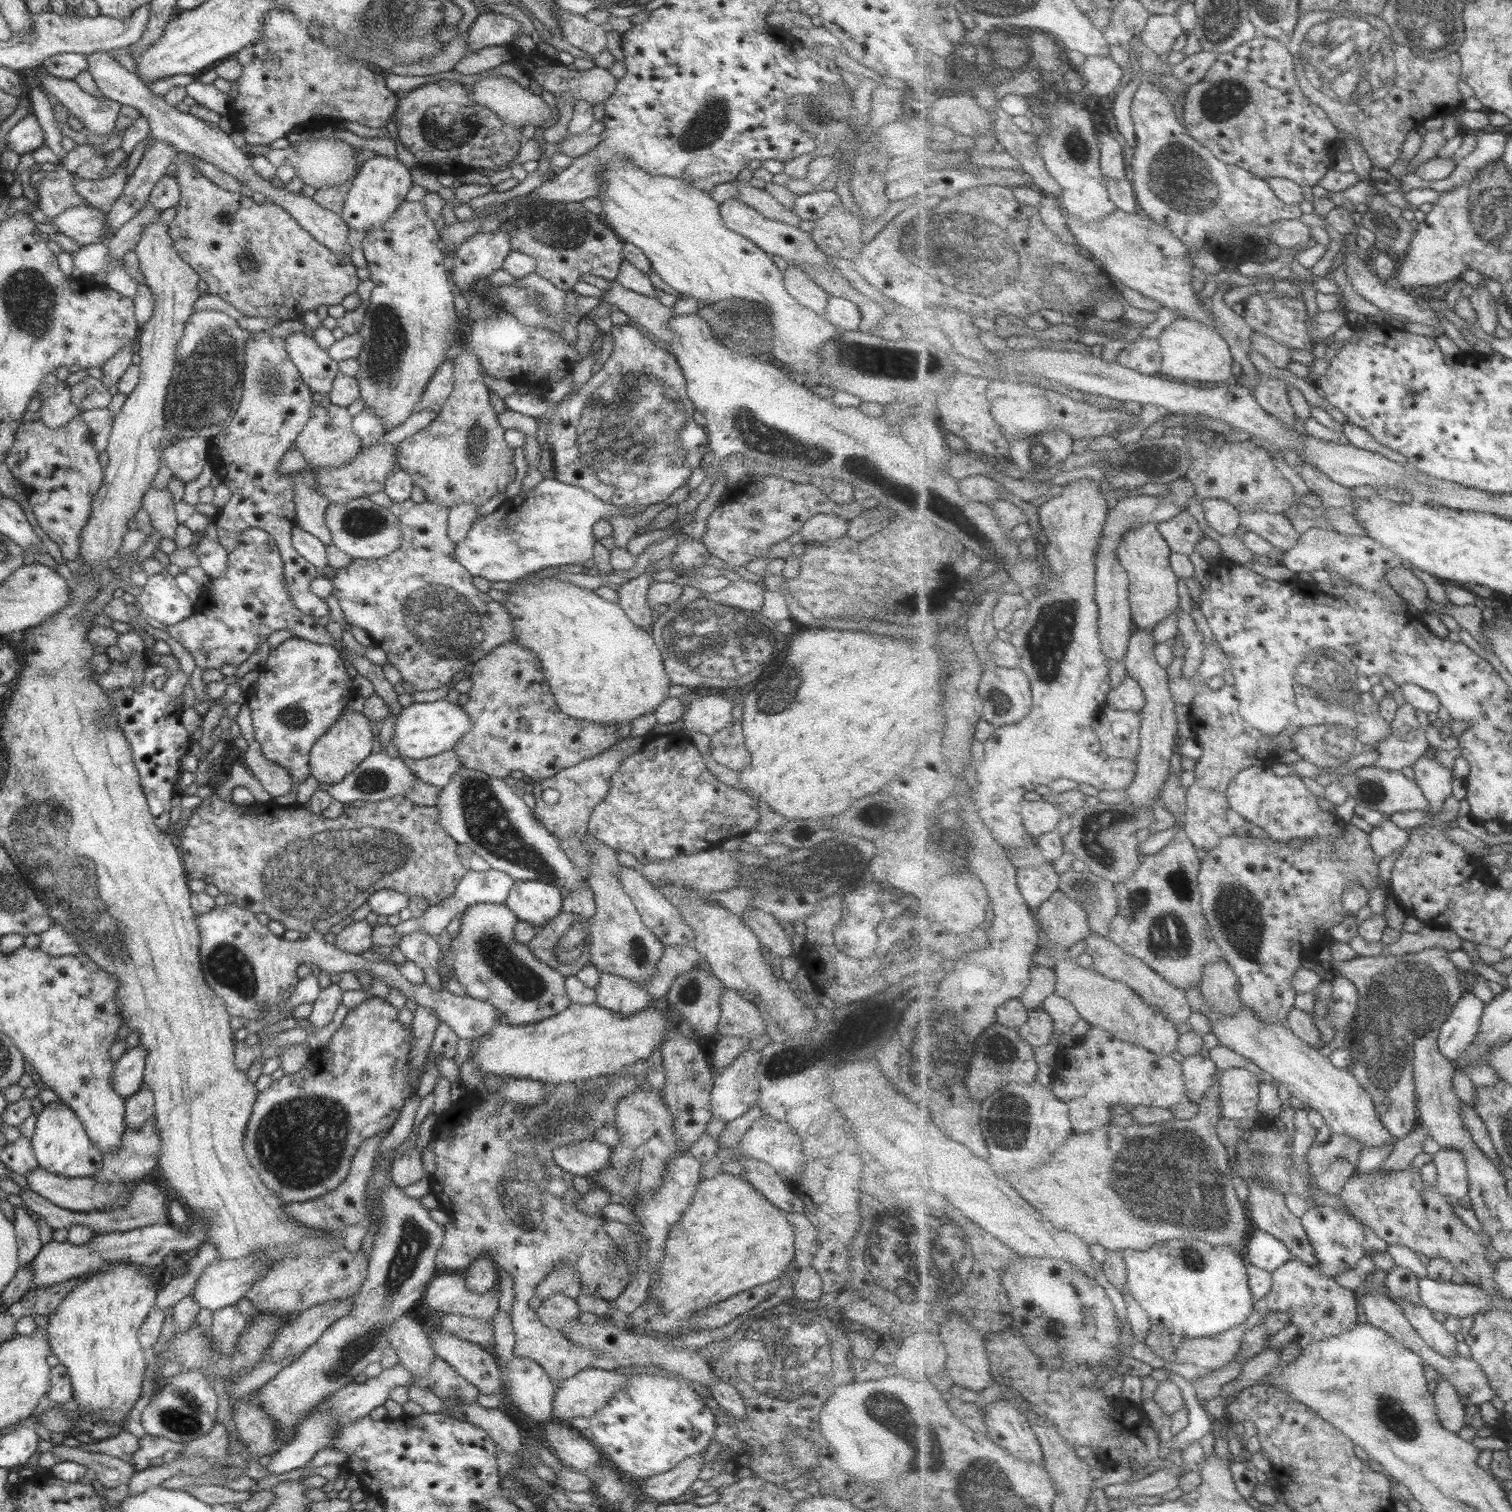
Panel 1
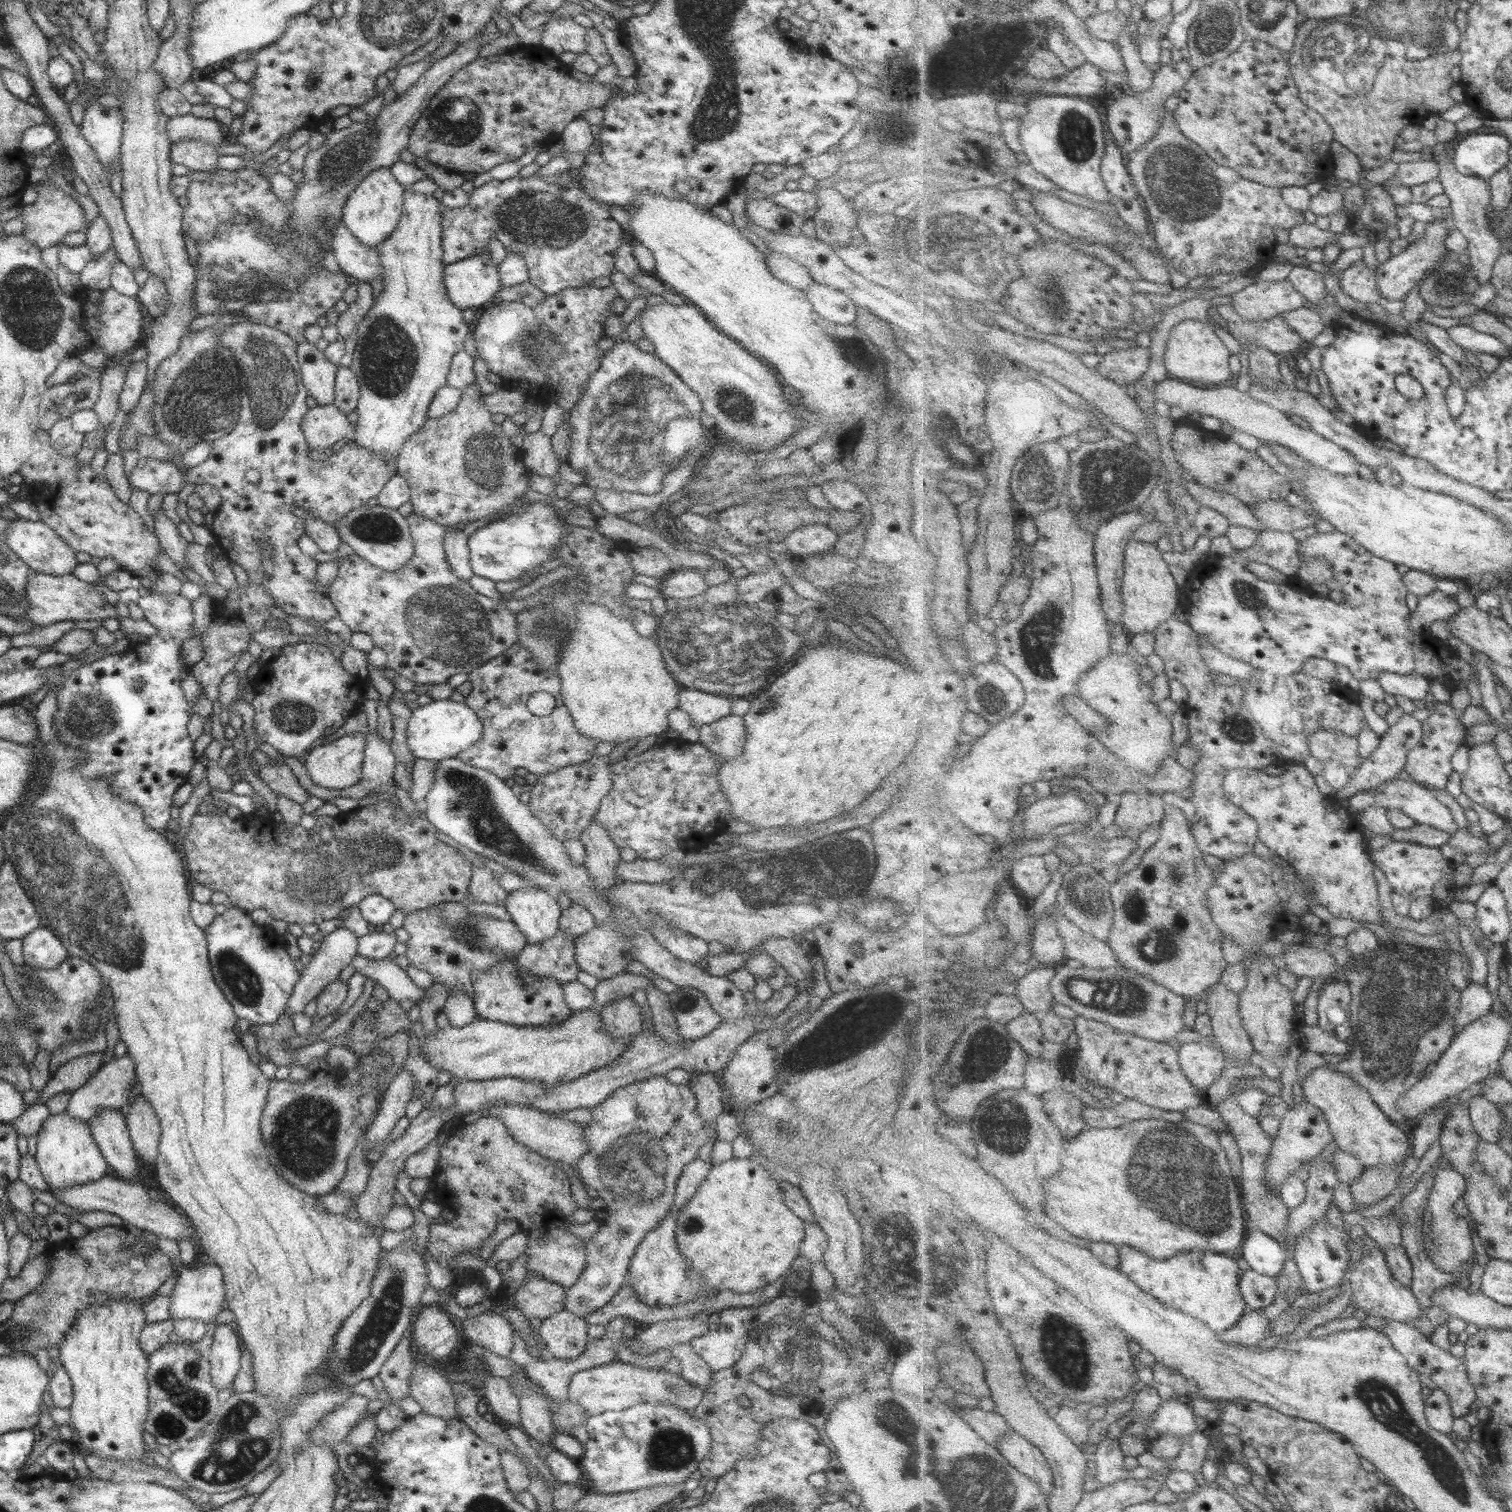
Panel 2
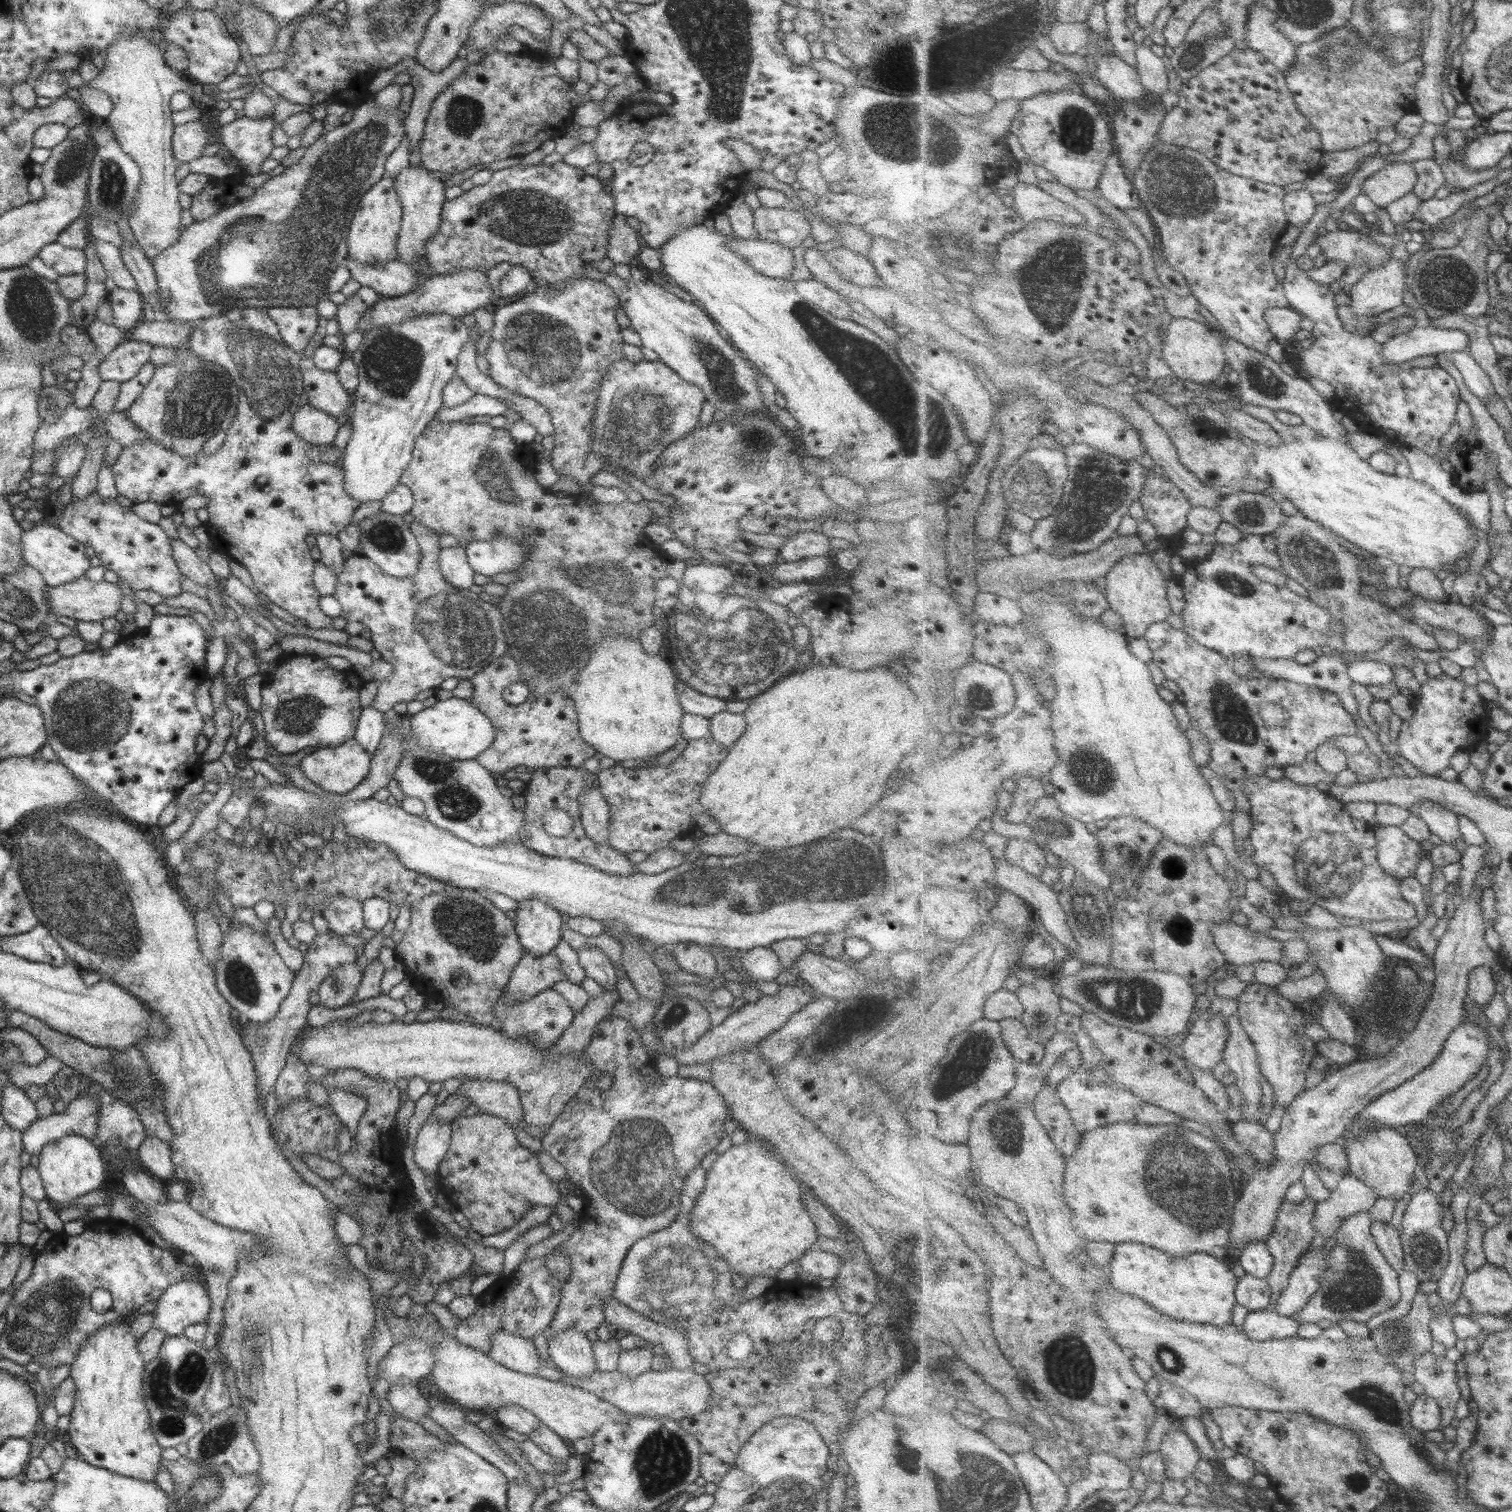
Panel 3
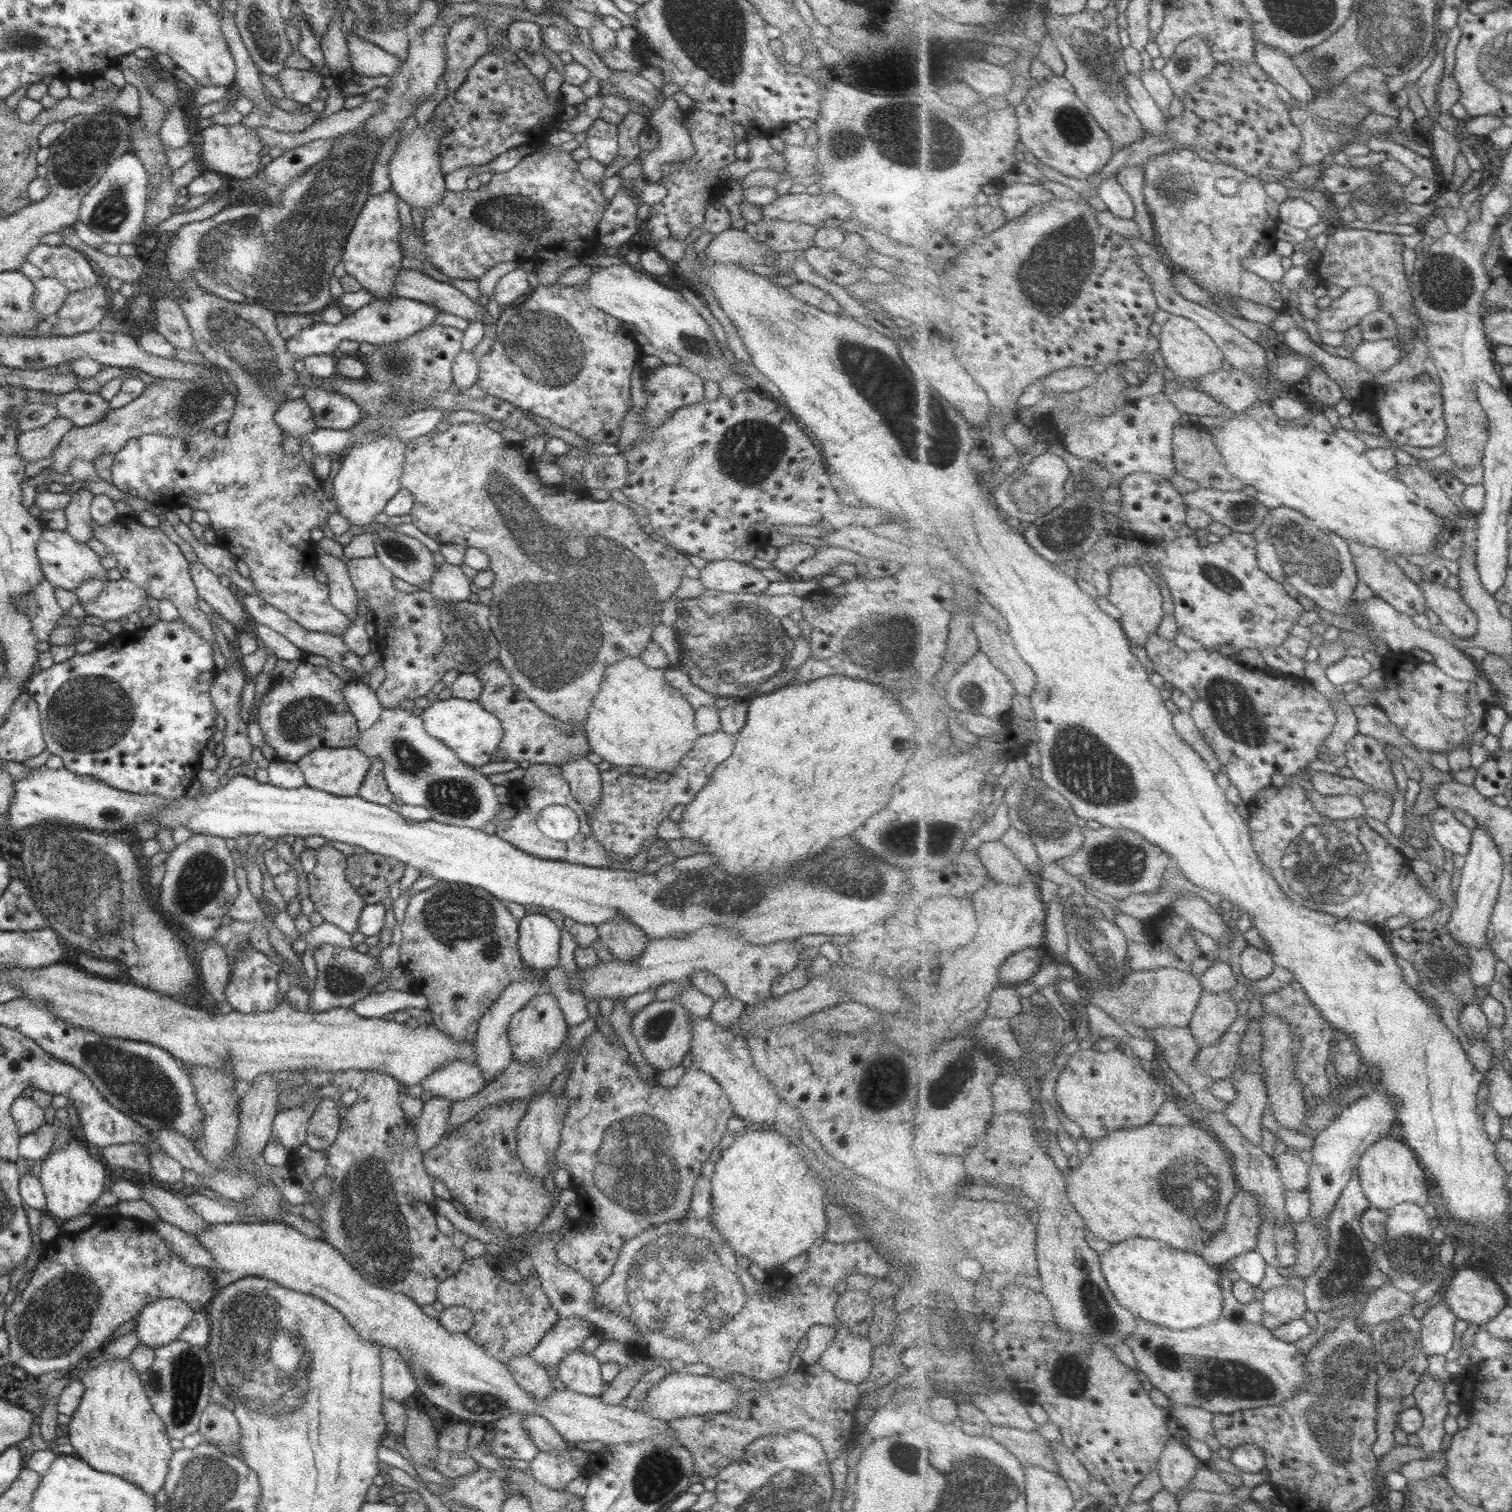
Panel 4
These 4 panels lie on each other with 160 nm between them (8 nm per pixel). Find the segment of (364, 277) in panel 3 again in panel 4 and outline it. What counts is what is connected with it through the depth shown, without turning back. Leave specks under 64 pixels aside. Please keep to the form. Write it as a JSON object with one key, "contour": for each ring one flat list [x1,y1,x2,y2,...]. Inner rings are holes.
{"contour":[[402,269,397,272,393,294,400,298,435,304,441,312,461,316,467,319,469,324,476,319,482,321,483,312,486,309,480,303,475,304,475,300,470,299,450,283,436,281,414,269]]}

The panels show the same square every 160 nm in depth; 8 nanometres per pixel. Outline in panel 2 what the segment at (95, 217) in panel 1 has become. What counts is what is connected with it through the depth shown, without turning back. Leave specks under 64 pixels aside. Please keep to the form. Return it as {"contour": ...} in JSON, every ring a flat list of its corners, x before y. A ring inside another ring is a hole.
{"contour":[[62,161,58,165,54,163,52,165,56,165,58,169,48,173,38,182,38,198,32,204,23,206,22,214,17,216,25,223,22,236,25,236,26,240,32,241,41,250,60,244,62,238,68,234,80,233,80,231,85,233,89,228,89,226,86,226,87,216,82,205,63,190,49,186,49,178,52,175,61,174,68,176,66,170,64,170,64,165,62,166]]}

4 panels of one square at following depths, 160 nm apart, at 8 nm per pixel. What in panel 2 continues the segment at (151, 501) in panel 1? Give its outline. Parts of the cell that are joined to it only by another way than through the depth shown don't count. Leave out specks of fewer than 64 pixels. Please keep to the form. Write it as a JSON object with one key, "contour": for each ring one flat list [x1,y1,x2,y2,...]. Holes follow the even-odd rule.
{"contour":[[162,509,153,517,153,520,154,534,157,536,161,548,164,549,164,552,169,556,168,558,170,558,176,566,180,565,182,568,190,568,185,556,189,542,180,534,177,524,170,518,167,518,164,512,162,512]]}

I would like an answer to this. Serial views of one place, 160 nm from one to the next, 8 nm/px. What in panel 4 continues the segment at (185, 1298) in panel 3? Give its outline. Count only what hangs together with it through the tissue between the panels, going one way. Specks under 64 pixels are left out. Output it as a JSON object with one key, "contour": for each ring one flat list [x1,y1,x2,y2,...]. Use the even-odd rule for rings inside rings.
{"contour":[[160,1299,147,1304,136,1318,134,1331,139,1344,156,1348,177,1341,196,1311,182,1299]]}

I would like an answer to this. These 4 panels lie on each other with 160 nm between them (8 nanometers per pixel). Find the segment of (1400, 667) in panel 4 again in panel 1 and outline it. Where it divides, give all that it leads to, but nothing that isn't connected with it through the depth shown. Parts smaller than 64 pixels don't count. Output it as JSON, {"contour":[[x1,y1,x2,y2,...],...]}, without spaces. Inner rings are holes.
{"contour":[[1423,756,1413,767,1416,781,1430,796,1430,804,1434,804,1432,812,1440,812,1448,798,1454,796,1454,772,1442,765,1435,757]]}

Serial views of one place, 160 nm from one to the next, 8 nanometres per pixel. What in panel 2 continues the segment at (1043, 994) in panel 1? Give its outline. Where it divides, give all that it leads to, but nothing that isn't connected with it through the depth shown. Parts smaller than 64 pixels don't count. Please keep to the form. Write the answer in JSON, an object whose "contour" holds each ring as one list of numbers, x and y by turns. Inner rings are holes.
{"contour":[[1043,965,1018,980,1016,994,1022,999,1028,1012,1041,1016,1054,1012,1057,998,1052,992,1052,984,1057,976,1057,967]]}

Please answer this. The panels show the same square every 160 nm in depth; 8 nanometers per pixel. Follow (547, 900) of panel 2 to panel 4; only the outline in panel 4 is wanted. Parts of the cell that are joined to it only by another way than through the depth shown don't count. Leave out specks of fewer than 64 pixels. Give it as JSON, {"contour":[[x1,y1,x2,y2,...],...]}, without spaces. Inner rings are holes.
{"contour":[[530,914,519,922,518,948,523,964,534,971,558,968,562,927,552,914]]}

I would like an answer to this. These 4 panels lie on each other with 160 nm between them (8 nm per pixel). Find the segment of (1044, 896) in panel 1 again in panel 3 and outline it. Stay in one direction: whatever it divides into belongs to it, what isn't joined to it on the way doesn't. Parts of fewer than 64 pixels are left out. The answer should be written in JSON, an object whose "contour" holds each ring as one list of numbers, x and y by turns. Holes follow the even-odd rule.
{"contour":[[1010,838,1009,847,1005,854,1012,864,1017,864,1034,876,1042,876,1046,867,1050,866,1046,854,1038,842]]}

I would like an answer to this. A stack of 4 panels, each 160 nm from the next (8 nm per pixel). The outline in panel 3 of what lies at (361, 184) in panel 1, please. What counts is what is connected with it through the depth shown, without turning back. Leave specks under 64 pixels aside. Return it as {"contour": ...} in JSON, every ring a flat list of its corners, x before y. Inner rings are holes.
{"contour":[[393,176,382,177,362,195,350,223,348,257,366,264,384,264,397,258,396,243,401,230,403,208,398,198]]}

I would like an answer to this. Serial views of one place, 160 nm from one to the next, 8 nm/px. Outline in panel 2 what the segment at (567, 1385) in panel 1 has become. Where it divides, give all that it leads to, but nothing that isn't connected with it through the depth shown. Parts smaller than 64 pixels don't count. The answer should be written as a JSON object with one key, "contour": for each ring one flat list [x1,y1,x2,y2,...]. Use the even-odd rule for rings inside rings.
{"contour":[[617,1361,577,1372,571,1376,568,1392,568,1400,582,1405,586,1417,608,1411,622,1411,634,1405,644,1404,644,1402,662,1402,662,1404,676,1406,682,1410,695,1410,702,1402,704,1394,704,1390,696,1384,684,1380,681,1375,678,1375,676,1388,672,1388,670,1374]]}

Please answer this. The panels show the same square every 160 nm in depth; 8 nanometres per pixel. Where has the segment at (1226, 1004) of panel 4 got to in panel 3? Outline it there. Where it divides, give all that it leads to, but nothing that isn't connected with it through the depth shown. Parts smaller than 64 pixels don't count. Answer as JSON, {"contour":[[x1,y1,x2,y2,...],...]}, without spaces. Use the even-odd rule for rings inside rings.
{"contour":[[1200,1013,1194,1019,1194,1025,1185,1041,1176,1052,1202,1070,1212,1070,1225,1060,1231,1030,1229,1017]]}

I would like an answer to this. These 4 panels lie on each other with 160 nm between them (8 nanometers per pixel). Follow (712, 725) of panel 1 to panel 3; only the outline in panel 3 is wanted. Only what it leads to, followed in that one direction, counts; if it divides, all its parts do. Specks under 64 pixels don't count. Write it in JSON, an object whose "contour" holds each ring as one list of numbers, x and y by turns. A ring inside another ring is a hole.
{"contour":[[682,680,677,681,676,688,681,707,688,714,694,713,709,720,711,716,726,711,726,699,706,696,705,693,690,688]]}

